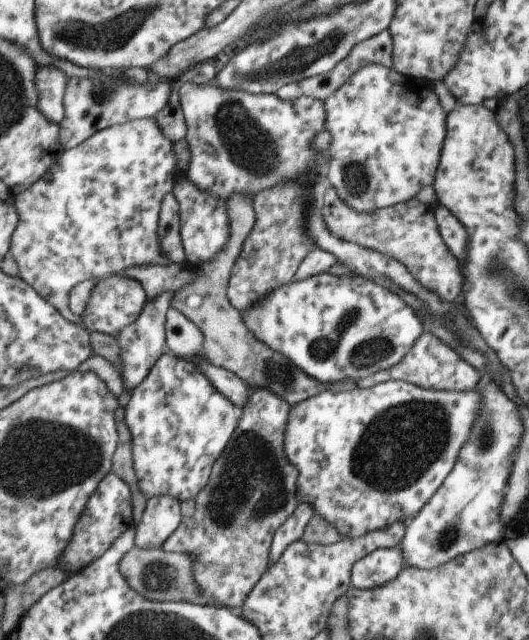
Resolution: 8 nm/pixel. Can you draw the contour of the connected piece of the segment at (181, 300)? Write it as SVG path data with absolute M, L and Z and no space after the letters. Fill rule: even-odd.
M234 194L226 201L226 213L230 219L230 239L227 240L226 247L218 253L217 256L209 261L198 264L184 263L185 269L195 269L194 278L180 287L174 293L174 299L171 306L177 308L187 319L191 320L197 326L197 329L203 334L202 356L214 366L226 369L240 377L249 386L259 386L276 393L282 397L290 406L298 404L307 398L319 395L329 390L330 384L323 384L320 381L313 380L304 372L298 370L292 363L282 354L273 351L268 345L259 341L254 333L251 332L243 321L242 315L230 304L229 294L226 292L229 287L231 270L241 251L244 239L251 231L255 221L255 212L253 207L253 196L244 196L243 194Z

